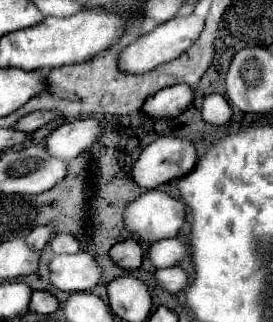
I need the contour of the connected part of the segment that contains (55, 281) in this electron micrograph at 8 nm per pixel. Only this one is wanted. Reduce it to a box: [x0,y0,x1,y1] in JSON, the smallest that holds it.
[49,253,101,291]

